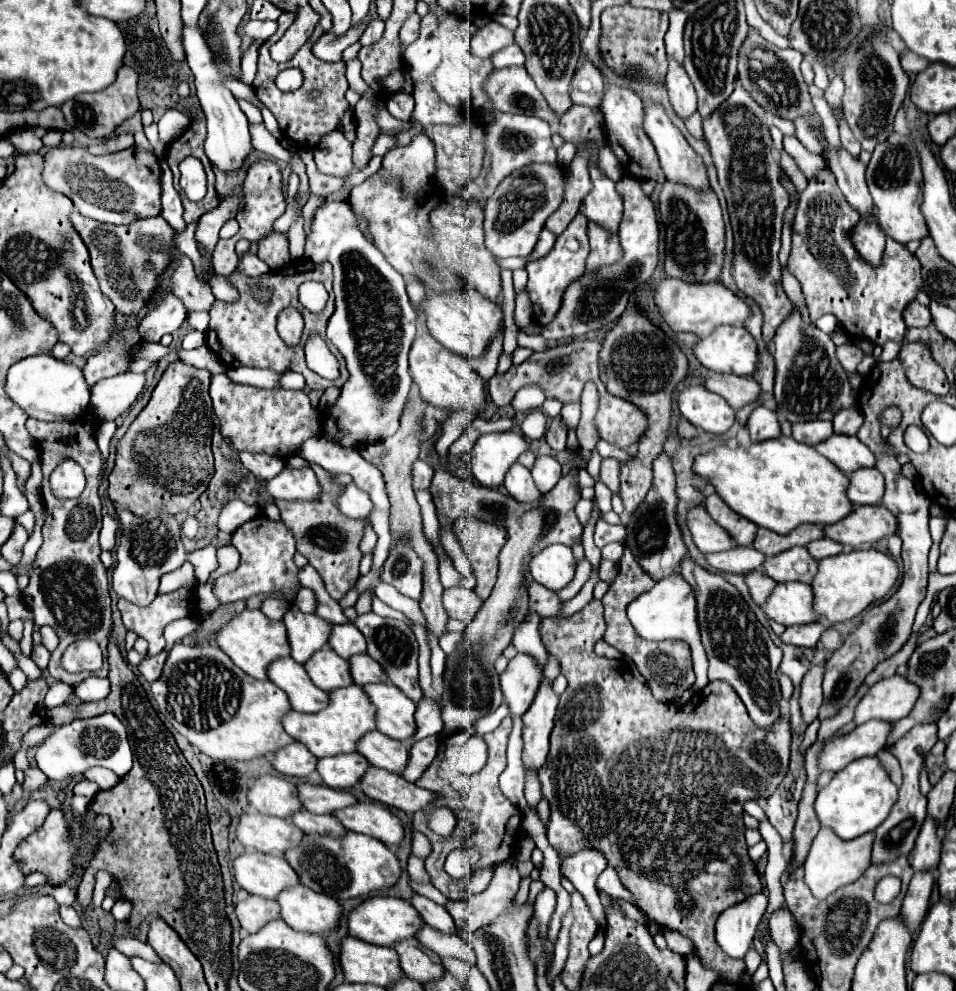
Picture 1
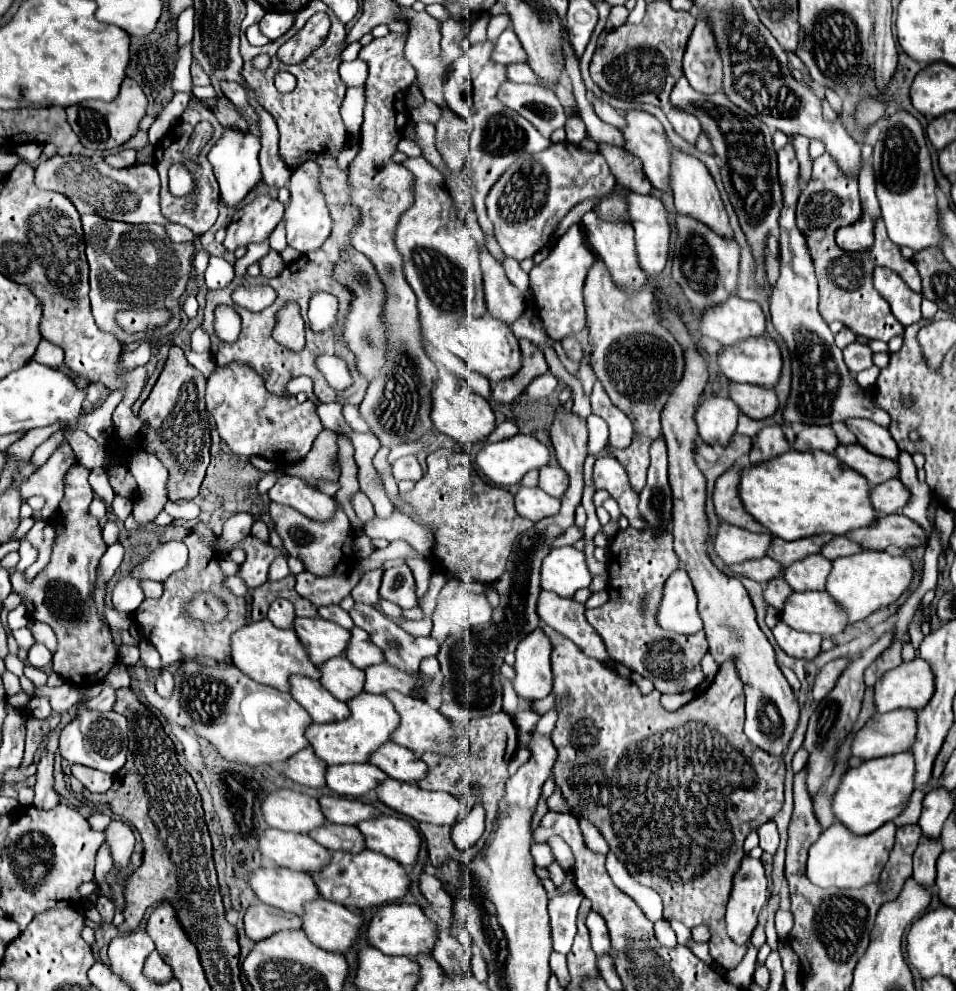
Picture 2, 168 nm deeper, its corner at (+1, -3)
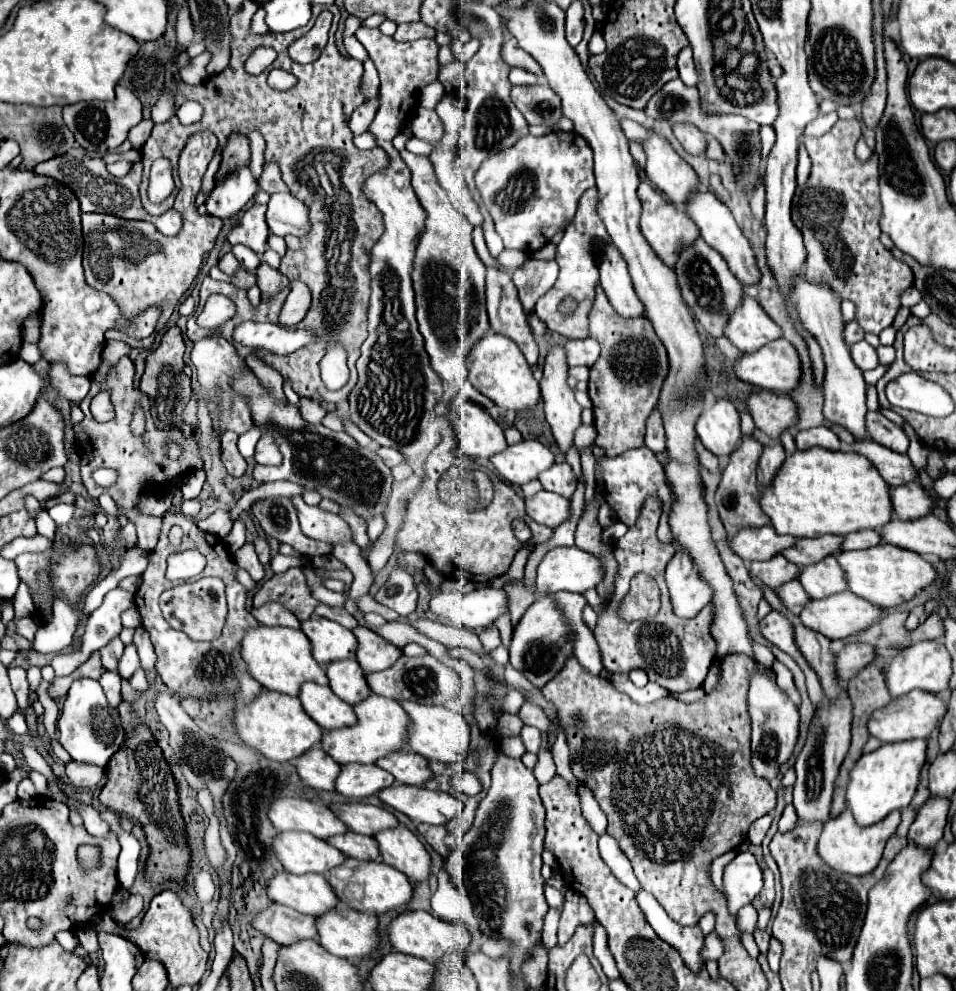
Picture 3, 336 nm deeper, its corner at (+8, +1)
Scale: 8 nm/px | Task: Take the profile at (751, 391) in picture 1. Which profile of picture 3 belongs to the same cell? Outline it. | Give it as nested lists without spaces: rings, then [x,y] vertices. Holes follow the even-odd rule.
[[[772,391],[752,393],[746,397],[746,407],[756,427],[772,439],[778,439],[784,429],[796,423],[796,405],[786,395],[776,395]]]

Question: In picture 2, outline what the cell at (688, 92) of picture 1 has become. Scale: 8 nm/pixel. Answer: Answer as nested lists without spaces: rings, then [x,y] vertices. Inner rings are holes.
[[[669,109],[667,113],[667,119],[669,123],[673,125],[673,129],[691,145],[695,145],[697,137],[701,135],[701,125],[697,121],[695,115],[687,113],[687,111],[681,111],[681,109]]]

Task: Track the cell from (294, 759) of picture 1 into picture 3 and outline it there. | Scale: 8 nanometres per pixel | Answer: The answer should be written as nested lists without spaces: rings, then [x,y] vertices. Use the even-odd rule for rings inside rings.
[[[318,745],[294,759],[292,765],[296,767],[296,773],[308,787],[334,791],[334,779],[336,773],[340,773],[340,765],[332,761],[332,757],[328,757]]]

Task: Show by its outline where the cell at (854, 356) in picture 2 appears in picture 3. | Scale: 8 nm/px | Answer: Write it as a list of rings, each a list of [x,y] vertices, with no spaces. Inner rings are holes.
[[[858,341],[858,343],[850,345],[850,355],[852,355],[852,361],[854,361],[862,371],[868,371],[868,369],[878,367],[876,349],[874,349],[872,345],[868,345],[866,341]]]

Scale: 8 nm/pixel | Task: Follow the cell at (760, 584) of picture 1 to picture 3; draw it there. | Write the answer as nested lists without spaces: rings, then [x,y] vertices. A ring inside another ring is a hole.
[[[788,581],[784,585],[780,585],[778,589],[774,589],[776,595],[780,597],[780,601],[784,603],[784,607],[792,613],[800,611],[800,605],[804,605],[804,599],[810,601],[810,597],[802,591],[802,585],[798,581]]]

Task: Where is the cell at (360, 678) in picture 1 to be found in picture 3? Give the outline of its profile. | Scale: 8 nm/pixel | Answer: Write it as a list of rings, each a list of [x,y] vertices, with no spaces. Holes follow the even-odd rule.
[[[402,655],[392,667],[384,669],[384,671],[376,671],[376,673],[368,673],[366,681],[372,689],[372,693],[382,695],[382,697],[390,697],[390,699],[410,699],[410,701],[418,701],[422,705],[444,705],[452,699],[456,699],[458,691],[460,691],[460,677],[454,669],[446,667],[444,663],[440,663],[436,657],[432,655],[424,655],[424,657],[406,657]]]

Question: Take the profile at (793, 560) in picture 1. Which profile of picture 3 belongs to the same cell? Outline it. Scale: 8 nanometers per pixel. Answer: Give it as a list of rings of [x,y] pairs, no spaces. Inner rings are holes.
[[[832,555],[814,565],[800,567],[798,581],[802,583],[804,591],[812,599],[826,597],[828,593],[846,591],[844,589],[844,573],[840,573],[840,565]]]

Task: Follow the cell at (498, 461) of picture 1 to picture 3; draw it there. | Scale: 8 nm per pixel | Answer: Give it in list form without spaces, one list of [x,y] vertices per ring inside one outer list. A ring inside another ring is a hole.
[[[524,439],[492,455],[490,463],[504,481],[512,485],[524,485],[536,479],[540,471],[548,469],[554,463],[554,455],[540,441]]]

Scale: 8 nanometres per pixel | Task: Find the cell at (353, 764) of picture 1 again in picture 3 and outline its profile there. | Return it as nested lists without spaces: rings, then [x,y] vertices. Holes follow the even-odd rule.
[[[346,763],[342,765],[340,775],[336,777],[336,791],[352,799],[364,799],[376,795],[378,791],[392,783],[394,777],[388,771],[380,769],[378,765]]]

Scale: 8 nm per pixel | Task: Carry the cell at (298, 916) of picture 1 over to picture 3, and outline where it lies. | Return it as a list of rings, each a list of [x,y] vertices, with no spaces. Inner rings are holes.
[[[336,905],[334,909],[322,913],[316,917],[316,929],[318,929],[318,943],[332,955],[348,959],[348,961],[358,961],[362,957],[368,957],[376,945],[378,945],[378,933],[376,933],[378,919],[376,915],[360,913],[354,911],[346,905]]]

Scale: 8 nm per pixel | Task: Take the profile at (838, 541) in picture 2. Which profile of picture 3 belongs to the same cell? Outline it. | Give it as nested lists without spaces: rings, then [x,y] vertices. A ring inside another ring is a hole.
[[[860,529],[854,533],[848,533],[844,537],[844,543],[840,545],[840,551],[850,551],[850,549],[868,549],[880,543],[880,535],[876,531]]]

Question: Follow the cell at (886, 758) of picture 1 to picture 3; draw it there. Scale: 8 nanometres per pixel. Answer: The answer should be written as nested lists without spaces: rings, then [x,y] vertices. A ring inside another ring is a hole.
[[[842,811],[838,817],[824,823],[822,835],[820,835],[818,845],[816,845],[816,853],[834,871],[856,875],[856,877],[868,875],[868,873],[872,873],[872,869],[876,869],[876,865],[878,865],[878,861],[882,857],[884,845],[886,845],[888,837],[896,831],[898,823],[900,823],[900,811],[892,811],[886,819],[882,819],[876,825],[870,825],[870,827],[856,825],[852,813]]]

